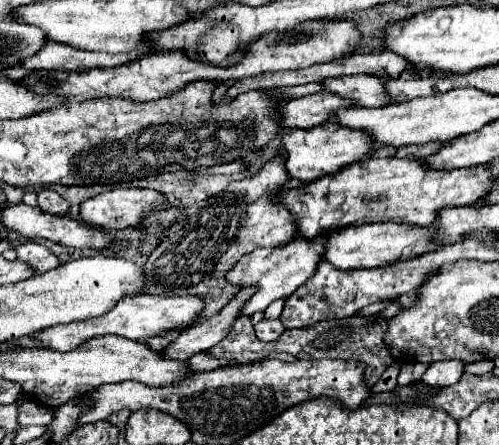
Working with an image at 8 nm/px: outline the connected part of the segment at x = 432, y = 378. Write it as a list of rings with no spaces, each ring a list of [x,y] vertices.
[[[442,360],[428,366],[428,370],[422,374],[422,382],[434,388],[444,388],[450,384],[456,384],[460,376],[464,374],[464,362],[462,360]]]

